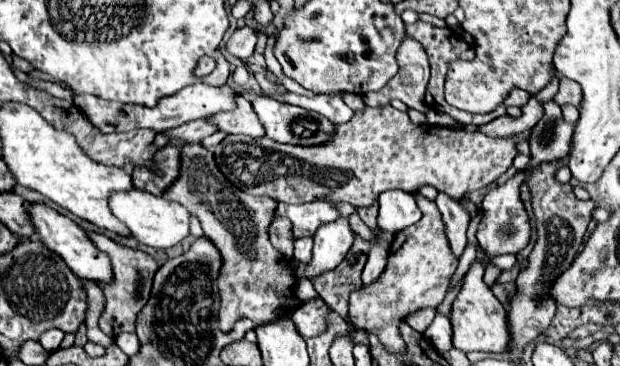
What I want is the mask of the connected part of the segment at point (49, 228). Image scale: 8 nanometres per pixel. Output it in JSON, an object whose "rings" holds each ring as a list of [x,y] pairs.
{"rings":[[[29,203],[29,219],[31,219],[31,225],[33,225],[35,233],[39,235],[41,243],[45,247],[49,247],[51,251],[55,251],[57,255],[61,255],[63,261],[69,265],[69,269],[77,277],[91,279],[91,281],[111,281],[109,257],[91,243],[87,233],[77,223],[73,223],[69,217],[61,215],[59,211],[55,211],[53,207],[49,207],[45,203]]]}

